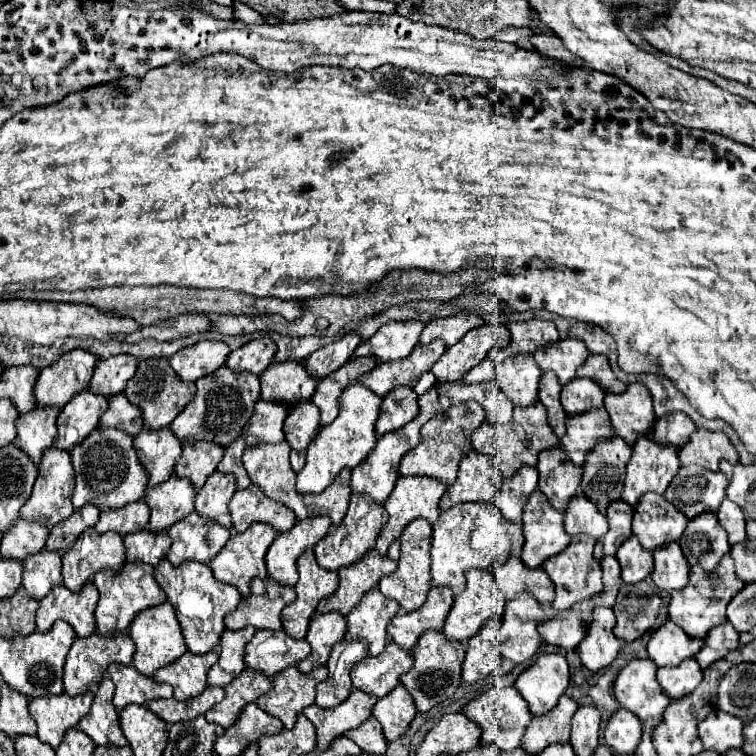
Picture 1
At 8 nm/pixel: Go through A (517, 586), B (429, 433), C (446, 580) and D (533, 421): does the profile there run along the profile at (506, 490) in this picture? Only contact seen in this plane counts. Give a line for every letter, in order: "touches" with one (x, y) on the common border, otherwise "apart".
A: apart
B: apart
C: touches (501, 513)
D: touches (518, 470)

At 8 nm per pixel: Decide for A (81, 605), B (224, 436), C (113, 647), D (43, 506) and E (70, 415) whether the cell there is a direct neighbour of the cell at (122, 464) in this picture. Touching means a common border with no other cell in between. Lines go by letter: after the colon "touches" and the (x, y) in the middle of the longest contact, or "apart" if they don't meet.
A: apart
B: apart
C: apart
D: touches (74, 481)
E: touches (84, 439)

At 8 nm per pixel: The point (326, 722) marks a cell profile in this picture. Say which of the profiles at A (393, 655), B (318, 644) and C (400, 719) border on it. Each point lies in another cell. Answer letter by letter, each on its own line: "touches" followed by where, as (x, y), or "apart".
A: touches (366, 693)
B: apart
C: touches (373, 706)

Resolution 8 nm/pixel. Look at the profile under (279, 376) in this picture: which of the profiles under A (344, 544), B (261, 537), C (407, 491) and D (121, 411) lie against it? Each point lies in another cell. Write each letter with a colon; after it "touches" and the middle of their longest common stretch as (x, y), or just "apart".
A: apart
B: apart
C: apart
D: apart

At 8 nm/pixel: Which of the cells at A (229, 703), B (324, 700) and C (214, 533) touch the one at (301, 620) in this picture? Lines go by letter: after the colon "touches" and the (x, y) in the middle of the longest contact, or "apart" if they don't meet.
A: apart
B: apart
C: apart

